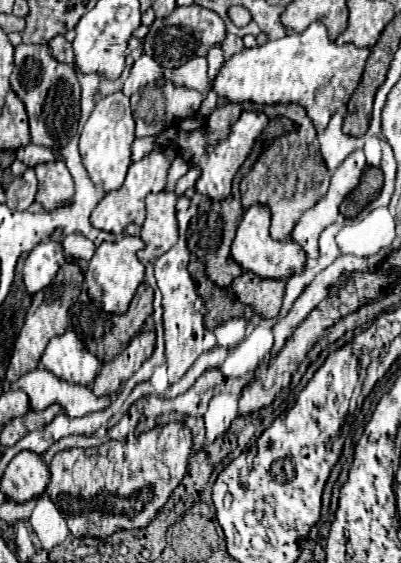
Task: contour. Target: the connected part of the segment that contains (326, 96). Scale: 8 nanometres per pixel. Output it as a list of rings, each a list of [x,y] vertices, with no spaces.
[[[314,22],[304,32],[288,32],[284,38],[232,54],[210,82],[210,92],[234,104],[300,104],[316,130],[324,132],[332,114],[345,106],[356,90],[368,54],[368,48],[336,46],[322,22]]]

